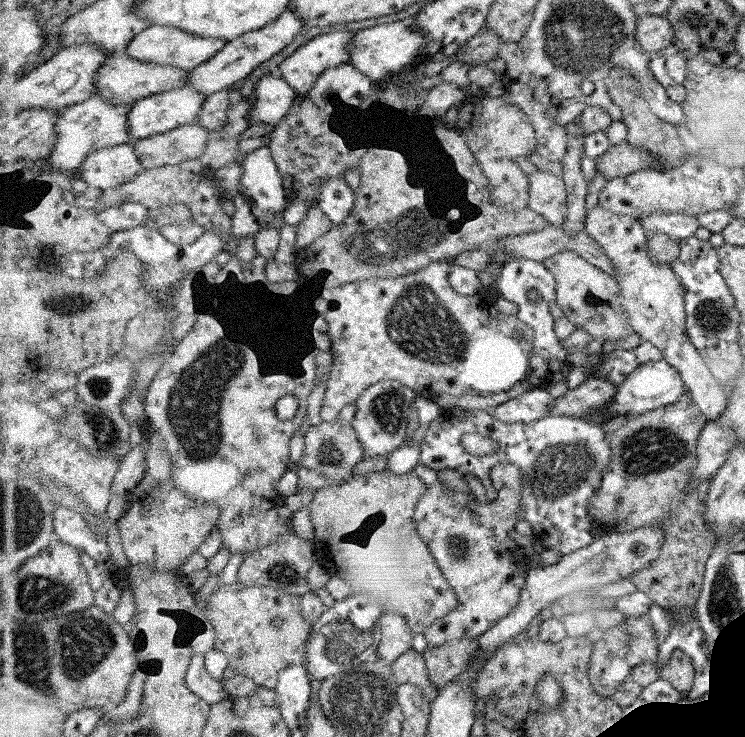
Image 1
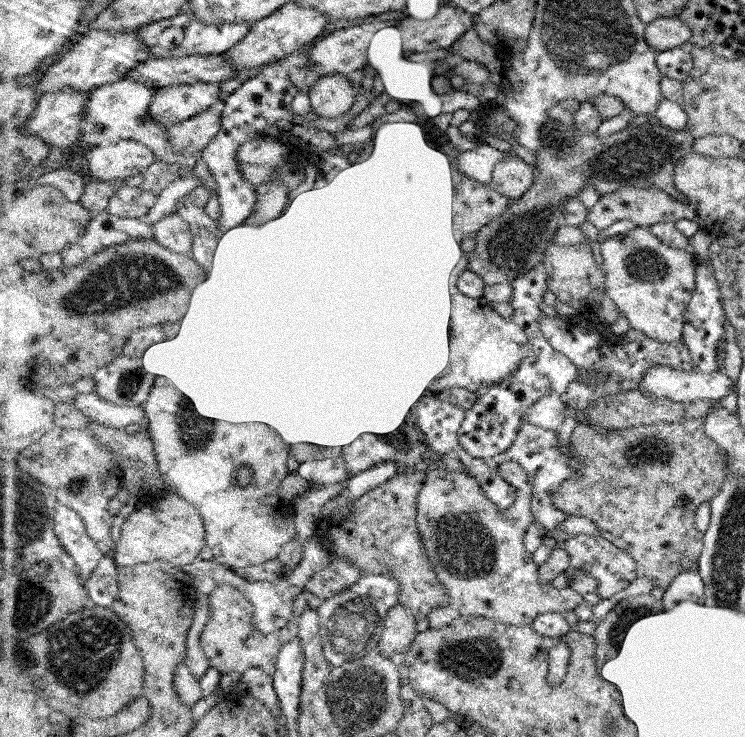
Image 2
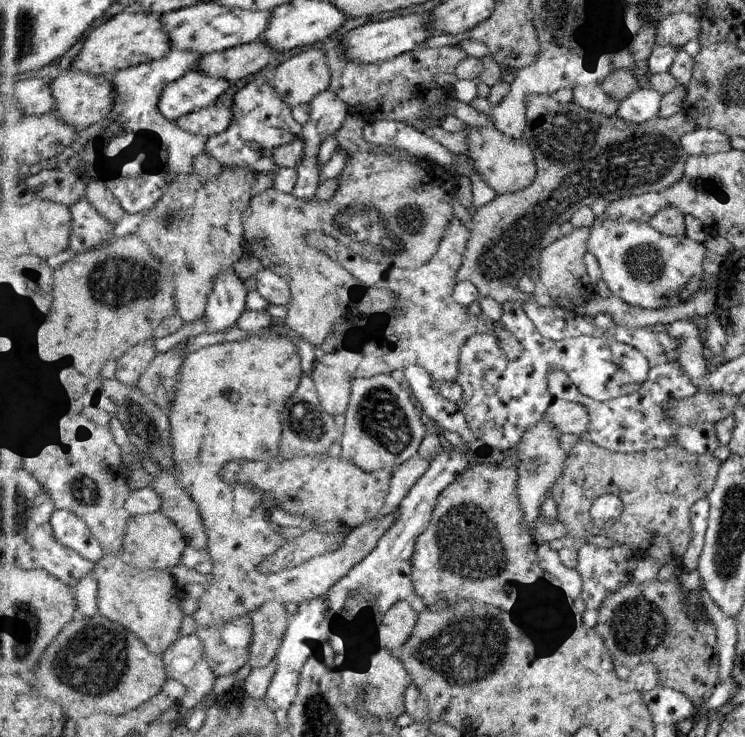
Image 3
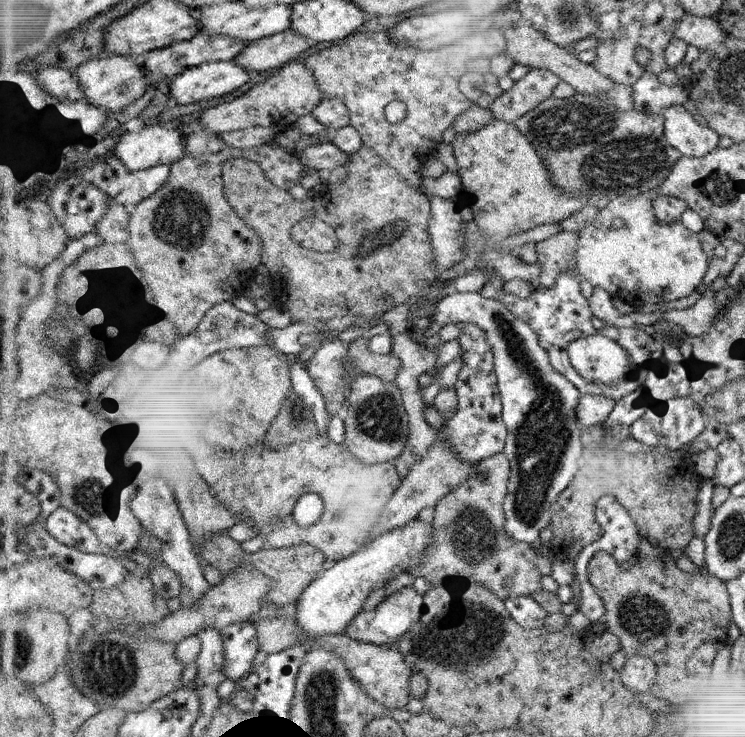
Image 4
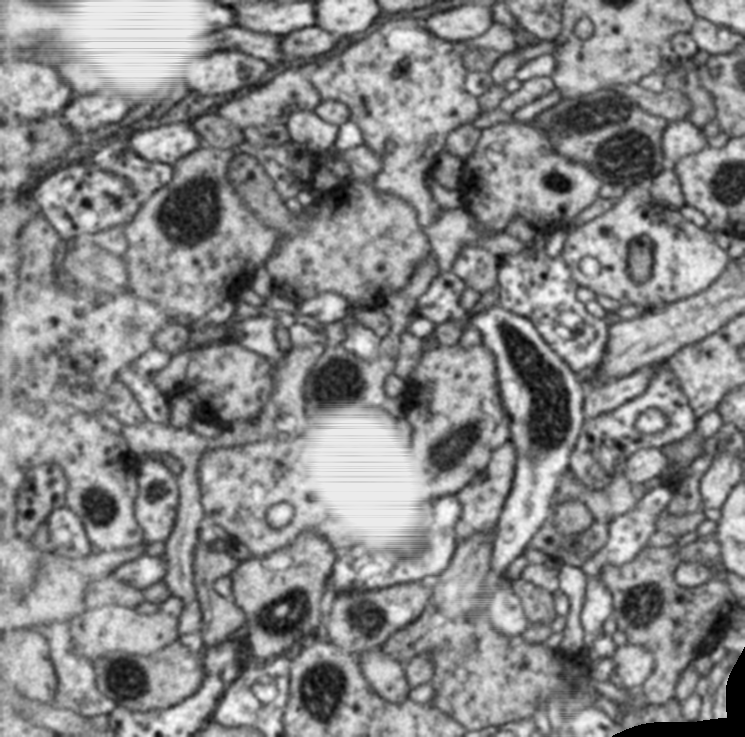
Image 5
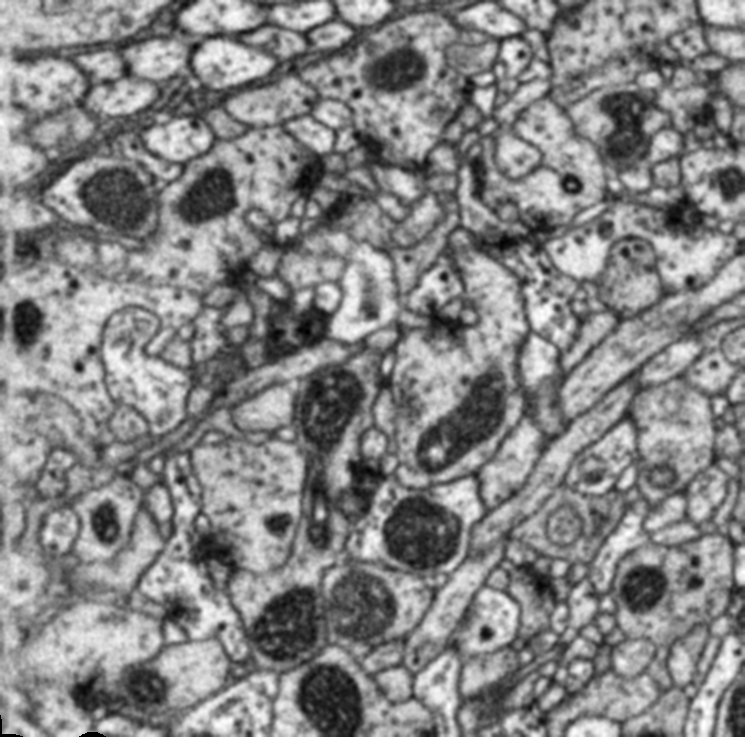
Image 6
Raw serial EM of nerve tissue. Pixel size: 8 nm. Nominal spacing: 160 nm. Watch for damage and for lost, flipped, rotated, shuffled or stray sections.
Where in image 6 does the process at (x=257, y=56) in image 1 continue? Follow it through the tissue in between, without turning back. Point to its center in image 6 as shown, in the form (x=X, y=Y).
(x=363, y=8)

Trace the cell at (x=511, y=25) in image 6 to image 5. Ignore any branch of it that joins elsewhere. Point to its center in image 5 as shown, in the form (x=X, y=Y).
(x=458, y=24)

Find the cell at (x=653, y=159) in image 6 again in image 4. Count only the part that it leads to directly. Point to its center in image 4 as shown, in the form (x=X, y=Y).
(x=689, y=139)

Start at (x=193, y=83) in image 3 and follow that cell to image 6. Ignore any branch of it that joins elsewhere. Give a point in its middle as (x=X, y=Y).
(x=221, y=63)

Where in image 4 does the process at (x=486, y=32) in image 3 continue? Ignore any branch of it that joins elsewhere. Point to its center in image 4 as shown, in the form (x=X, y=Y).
(x=526, y=46)

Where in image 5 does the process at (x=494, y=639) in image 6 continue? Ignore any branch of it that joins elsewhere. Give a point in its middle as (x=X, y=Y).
(x=507, y=613)

